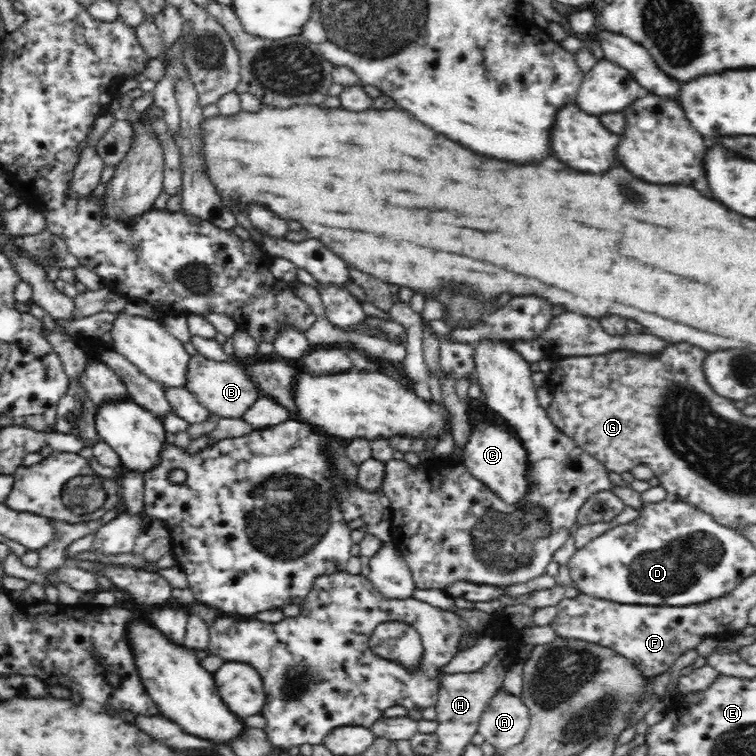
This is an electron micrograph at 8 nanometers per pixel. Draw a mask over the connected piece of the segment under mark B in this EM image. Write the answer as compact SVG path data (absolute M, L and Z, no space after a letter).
M200 352L187 360L184 385L208 412L224 418L240 418L252 401L263 395L240 364L212 360Z

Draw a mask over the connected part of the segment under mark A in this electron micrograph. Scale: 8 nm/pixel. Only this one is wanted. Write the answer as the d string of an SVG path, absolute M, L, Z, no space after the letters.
M502 690L482 714L478 732L504 752L524 740L529 724L530 711L523 700Z

